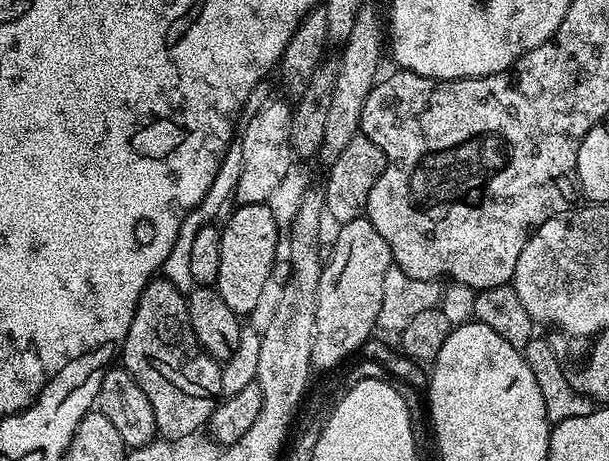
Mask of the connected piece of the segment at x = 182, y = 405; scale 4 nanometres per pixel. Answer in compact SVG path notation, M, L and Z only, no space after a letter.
M162 278L152 279L143 287L133 322L121 345L121 364L145 390L153 406L155 430L171 442L183 442L211 419L216 404L223 396L221 364L197 342L189 322L184 293Z

